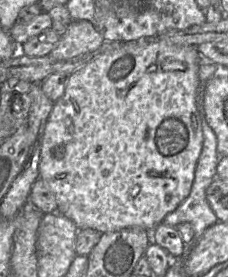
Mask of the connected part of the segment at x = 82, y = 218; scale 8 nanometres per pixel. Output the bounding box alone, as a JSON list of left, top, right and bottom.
[39,38,203,233]

